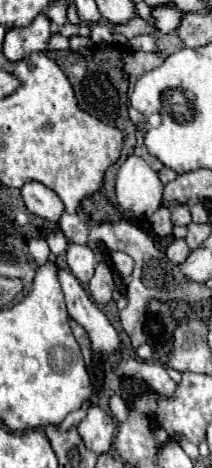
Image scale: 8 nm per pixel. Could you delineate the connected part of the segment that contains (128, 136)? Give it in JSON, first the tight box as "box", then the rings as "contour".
{"box":[47,46,135,206],"contour":[[[109,46],[109,48],[97,48],[95,50],[95,58],[83,58],[79,54],[75,54],[73,50],[61,50],[61,52],[53,52],[49,50],[47,56],[61,66],[61,70],[65,72],[67,80],[73,86],[75,98],[79,102],[79,108],[85,112],[93,112],[95,118],[107,122],[107,124],[115,124],[117,128],[123,128],[125,134],[125,146],[123,146],[123,154],[121,158],[105,172],[105,196],[109,198],[109,202],[117,206],[115,200],[115,176],[117,176],[117,168],[119,164],[123,164],[123,160],[133,152],[135,148],[135,126],[131,124],[129,116],[127,116],[127,74],[123,72],[121,64],[119,64],[119,46]]]}

